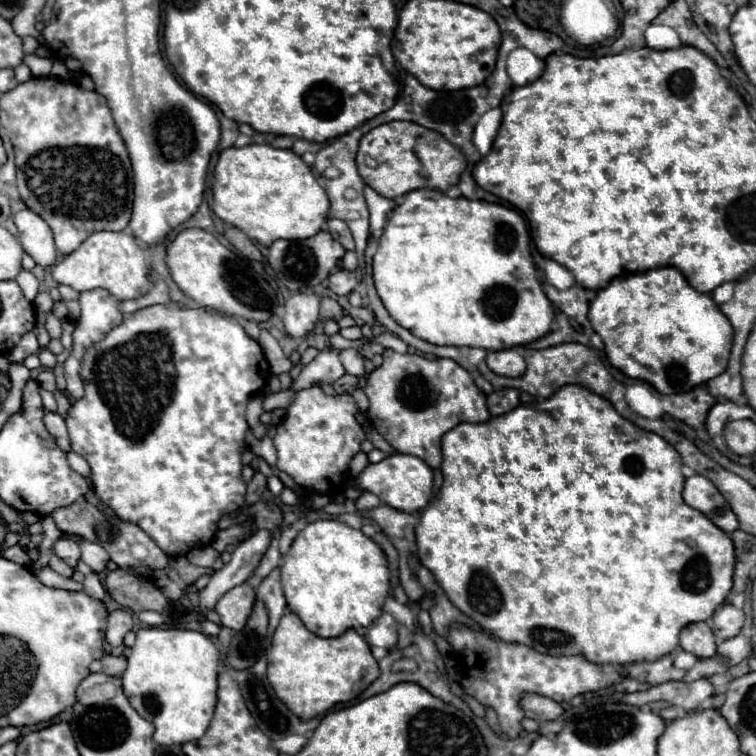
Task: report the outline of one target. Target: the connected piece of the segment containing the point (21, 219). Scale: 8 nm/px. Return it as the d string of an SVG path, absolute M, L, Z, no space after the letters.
M30 209L18 211L14 215L14 223L18 227L18 239L24 251L42 267L54 265L58 253L48 223Z

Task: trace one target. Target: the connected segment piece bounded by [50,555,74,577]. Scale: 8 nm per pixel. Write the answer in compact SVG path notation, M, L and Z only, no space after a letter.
M52 555L52 559L50 559L50 567L52 567L56 573L64 575L64 577L72 577L72 573L74 573L74 569L72 569L64 559L60 559L60 557L56 557L56 555Z

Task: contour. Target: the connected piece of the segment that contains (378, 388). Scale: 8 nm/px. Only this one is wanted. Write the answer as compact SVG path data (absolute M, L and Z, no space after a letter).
M386 349L382 365L370 373L364 393L370 401L368 419L374 429L394 451L420 457L432 469L442 463L440 439L446 431L462 421L482 423L490 419L486 395L476 387L472 375L452 359L426 359Z

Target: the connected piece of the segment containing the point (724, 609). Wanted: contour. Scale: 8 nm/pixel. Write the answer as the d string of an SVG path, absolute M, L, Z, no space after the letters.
M726 603L726 605L720 605L716 611L714 611L714 617L712 617L712 631L716 635L718 641L724 641L724 639L730 639L734 635L740 633L744 625L744 613L742 609L736 609L734 605Z

